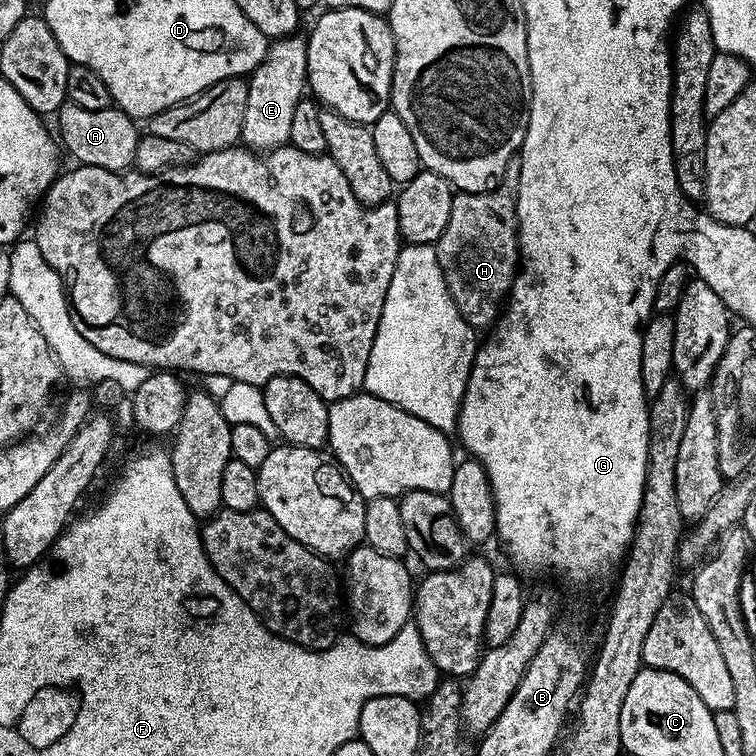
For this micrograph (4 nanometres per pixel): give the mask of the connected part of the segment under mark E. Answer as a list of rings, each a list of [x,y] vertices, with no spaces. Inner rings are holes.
[[[293,34],[273,39],[266,58],[247,77],[246,115],[242,117],[240,140],[252,150],[271,150],[288,144],[294,106],[305,99],[308,82],[308,41]]]

